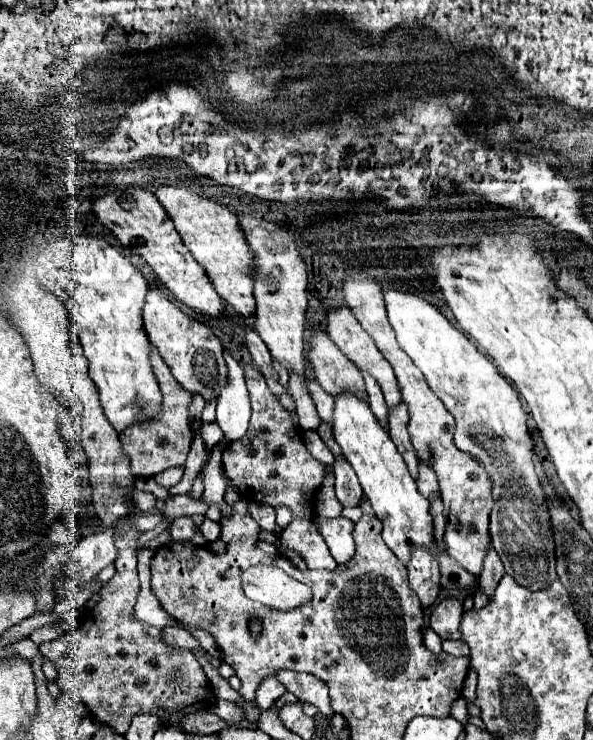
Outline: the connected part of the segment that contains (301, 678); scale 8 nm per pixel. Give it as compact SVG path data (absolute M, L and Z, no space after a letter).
M279 671L277 679L289 689L289 693L293 693L297 697L299 703L311 703L315 705L329 721L333 719L335 711L331 709L329 703L329 693L327 693L327 685L323 681L319 681L313 675L301 675L297 671Z

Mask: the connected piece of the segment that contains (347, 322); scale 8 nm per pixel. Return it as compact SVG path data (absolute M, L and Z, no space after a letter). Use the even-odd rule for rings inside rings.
M341 307L341 309L335 309L327 315L327 333L331 337L331 341L339 347L339 351L349 359L353 361L353 365L359 369L359 371L365 371L369 373L371 377L375 377L375 381L379 383L383 395L385 395L385 403L387 407L397 407L401 403L401 393L399 393L399 385L397 385L397 379L393 375L393 369L389 365L389 361L385 361L385 357L379 353L379 349L375 347L375 343L371 341L371 337L365 333L365 329L361 327L361 323L355 319L355 315L351 313L349 307Z

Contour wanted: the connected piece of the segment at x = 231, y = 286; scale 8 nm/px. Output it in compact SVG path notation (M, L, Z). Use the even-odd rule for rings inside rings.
M173 185L157 187L155 195L159 203L165 207L169 217L173 219L175 229L181 233L181 239L187 245L187 249L207 271L217 293L231 305L231 309L237 315L253 317L253 311L257 307L253 295L253 277L251 277L253 269L249 269L249 263L253 263L253 251L245 241L237 215L211 199L197 197L187 187L173 187Z

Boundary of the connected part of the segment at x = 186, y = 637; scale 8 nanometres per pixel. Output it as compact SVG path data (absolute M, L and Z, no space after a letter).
M167 627L167 629L165 629L165 639L167 639L169 643L177 645L177 647L181 645L181 647L187 647L187 649L191 649L191 651L193 651L193 649L197 649L197 651L201 651L201 653L203 653L203 655L205 655L205 657L207 657L215 667L219 667L219 665L221 665L221 663L217 663L213 657L209 657L209 653L205 653L205 651L201 649L201 645L197 643L197 639L195 639L195 637L191 637L185 629Z

